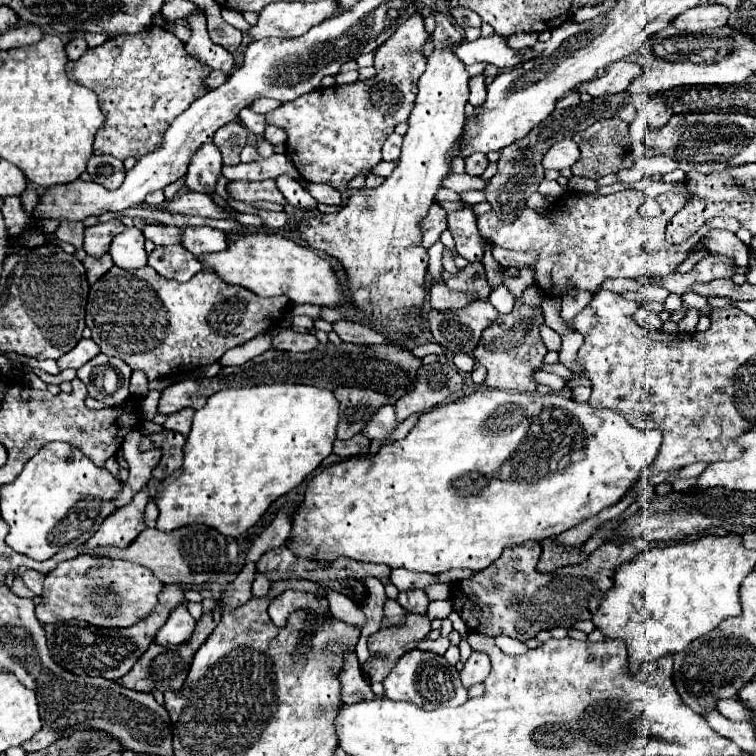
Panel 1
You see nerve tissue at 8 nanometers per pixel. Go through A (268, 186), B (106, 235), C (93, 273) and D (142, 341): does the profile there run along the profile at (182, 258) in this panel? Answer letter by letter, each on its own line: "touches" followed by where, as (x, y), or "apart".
A: apart
B: apart
C: apart
D: touches (171, 278)

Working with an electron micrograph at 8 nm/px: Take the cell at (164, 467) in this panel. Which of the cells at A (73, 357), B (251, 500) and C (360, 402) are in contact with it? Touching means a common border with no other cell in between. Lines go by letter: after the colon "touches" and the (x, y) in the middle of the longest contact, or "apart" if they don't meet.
A: apart
B: touches (181, 462)
C: apart

